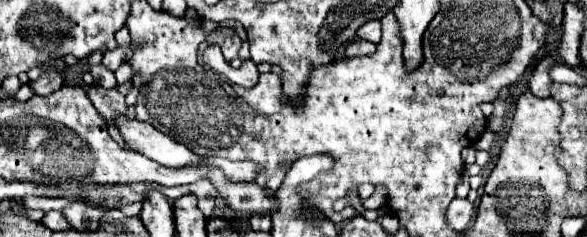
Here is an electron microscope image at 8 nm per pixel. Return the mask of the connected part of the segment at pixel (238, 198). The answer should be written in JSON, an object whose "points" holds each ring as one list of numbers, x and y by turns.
{"points":[[210,170,206,178,216,186,216,190,220,190,226,204,240,214,252,216,276,210,274,196,266,196,266,190,262,190,256,182,230,182,220,170]]}

